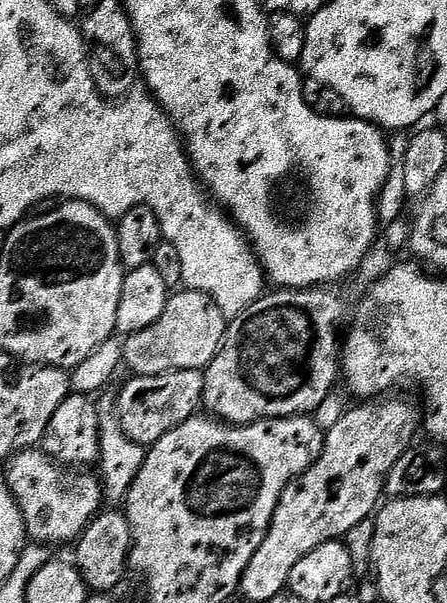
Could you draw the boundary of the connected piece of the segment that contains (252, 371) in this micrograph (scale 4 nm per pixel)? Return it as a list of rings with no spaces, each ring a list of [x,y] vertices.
[[[278,288],[270,294],[263,293],[261,298],[256,299],[244,312],[233,315],[227,321],[226,331],[222,337],[220,348],[216,352],[214,359],[206,365],[202,375],[202,400],[201,405],[207,406],[209,413],[215,419],[227,424],[245,424],[247,422],[261,422],[264,418],[289,418],[291,416],[310,416],[318,411],[320,404],[335,389],[335,382],[340,376],[340,334],[338,329],[342,326],[342,317],[346,314],[346,306],[342,303],[342,298],[334,288]]]

